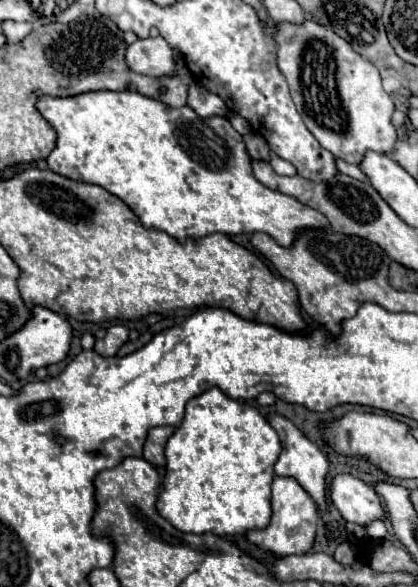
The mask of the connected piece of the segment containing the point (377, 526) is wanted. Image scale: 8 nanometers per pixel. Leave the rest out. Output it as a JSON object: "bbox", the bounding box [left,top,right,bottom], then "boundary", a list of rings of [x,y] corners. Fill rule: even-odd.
{"bbox":[365,521,387,541],"boundary":[[[373,521],[373,523],[371,523],[371,525],[367,525],[365,529],[367,529],[369,537],[371,537],[371,539],[375,539],[375,541],[381,541],[381,539],[385,539],[385,537],[387,537],[387,525],[385,525],[383,521]]]}

